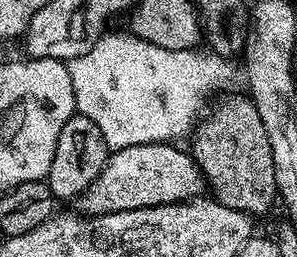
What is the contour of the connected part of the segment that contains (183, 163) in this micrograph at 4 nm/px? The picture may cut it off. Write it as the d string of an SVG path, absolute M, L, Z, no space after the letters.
M157 141L136 147L113 150L106 158L106 165L94 180L76 199L77 212L91 217L104 213L119 213L157 205L171 205L177 201L192 201L203 196L207 188L193 156L174 143Z

